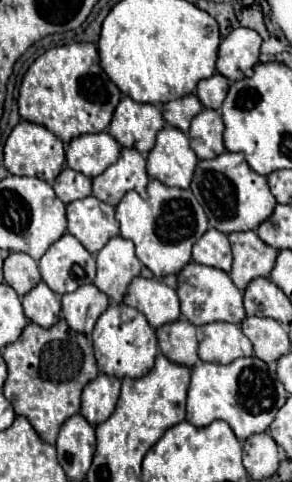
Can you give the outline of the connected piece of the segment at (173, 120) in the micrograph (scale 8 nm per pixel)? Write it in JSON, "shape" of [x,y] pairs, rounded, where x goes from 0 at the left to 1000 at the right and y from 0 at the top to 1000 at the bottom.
{"shape":[[[640,197],[558,218],[558,243],[586,263],[620,268],[634,280],[647,276],[647,259],[661,243],[695,226],[688,210],[668,197]]]}

